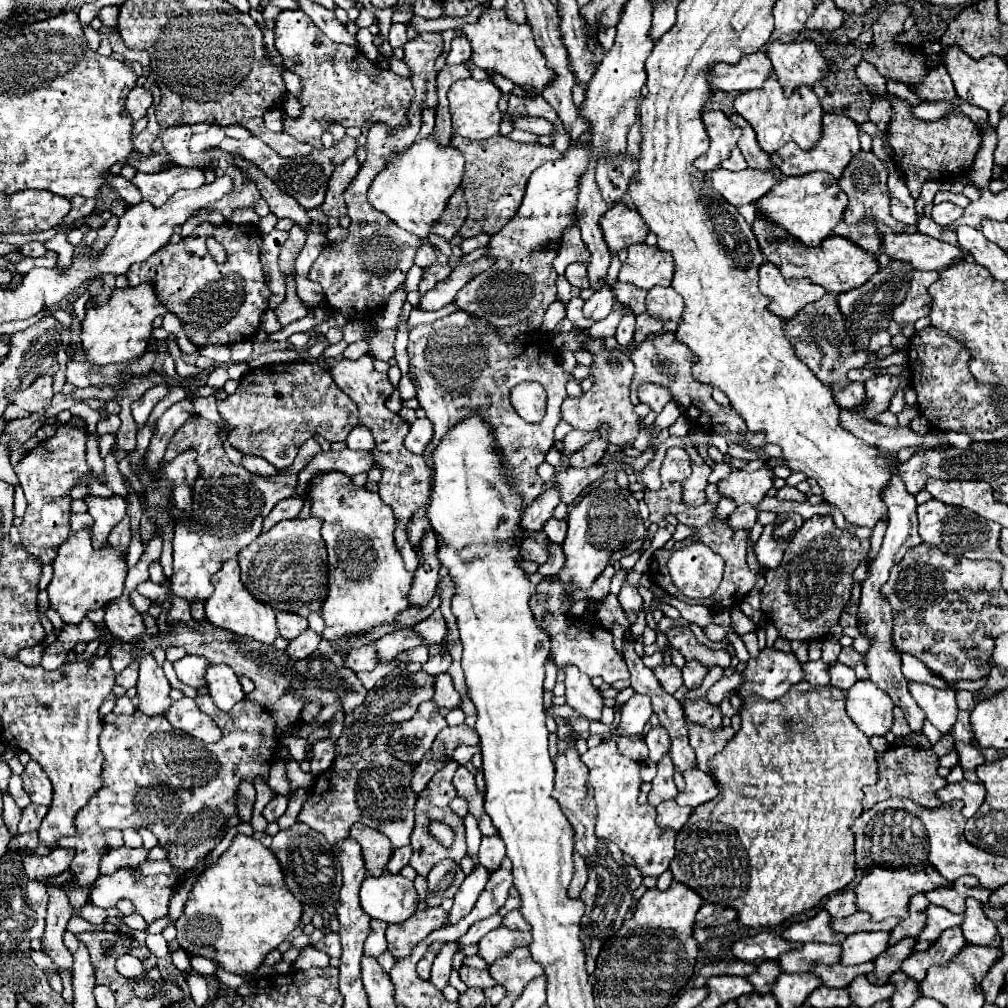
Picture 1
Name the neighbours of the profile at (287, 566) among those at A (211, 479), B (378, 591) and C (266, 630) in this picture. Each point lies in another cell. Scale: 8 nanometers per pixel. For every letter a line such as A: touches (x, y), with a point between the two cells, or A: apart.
A: touches (249, 544)
B: touches (327, 577)
C: touches (249, 590)

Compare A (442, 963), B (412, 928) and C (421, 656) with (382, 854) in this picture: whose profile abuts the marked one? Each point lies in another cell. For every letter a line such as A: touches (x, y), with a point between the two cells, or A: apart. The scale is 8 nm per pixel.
A: apart
B: apart
C: apart

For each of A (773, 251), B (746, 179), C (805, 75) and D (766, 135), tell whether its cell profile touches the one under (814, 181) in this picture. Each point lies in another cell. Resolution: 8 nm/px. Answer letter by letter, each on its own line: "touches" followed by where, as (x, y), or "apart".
A: touches (791, 234)
B: touches (765, 192)
C: apart
D: apart

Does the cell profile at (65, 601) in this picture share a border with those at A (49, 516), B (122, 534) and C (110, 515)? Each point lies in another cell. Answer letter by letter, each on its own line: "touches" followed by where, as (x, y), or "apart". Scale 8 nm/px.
A: touches (59, 546)
B: touches (116, 547)
C: touches (92, 540)

